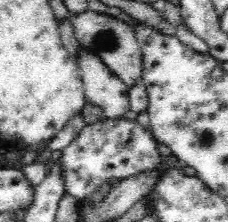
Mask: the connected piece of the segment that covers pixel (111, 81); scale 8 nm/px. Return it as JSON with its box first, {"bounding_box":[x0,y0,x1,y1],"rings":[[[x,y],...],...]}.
{"bounding_box":[75,47,130,119],"rings":[[[81,47],[75,56],[84,87],[84,100],[99,110],[103,118],[122,119],[130,110],[129,86],[101,61],[89,48]]]}

